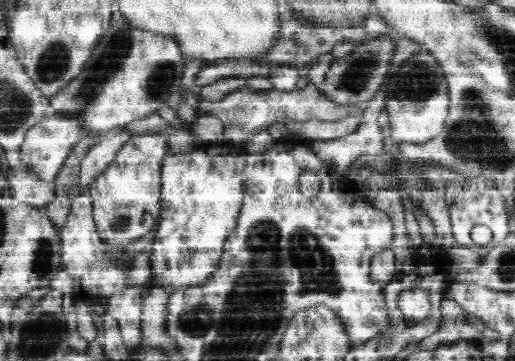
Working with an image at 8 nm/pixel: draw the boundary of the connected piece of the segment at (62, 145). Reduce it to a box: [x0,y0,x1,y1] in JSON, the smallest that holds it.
[18,113,81,181]

